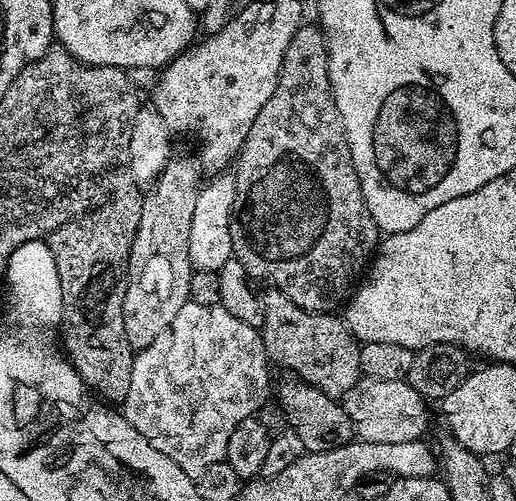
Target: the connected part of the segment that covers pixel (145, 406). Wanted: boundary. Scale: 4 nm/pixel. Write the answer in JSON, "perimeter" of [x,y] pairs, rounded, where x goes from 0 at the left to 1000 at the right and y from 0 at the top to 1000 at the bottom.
{"perimeter":[[[366,599],[353,621],[337,629],[337,645],[329,645],[291,693],[258,711],[252,780],[244,780],[236,822],[252,852],[260,852],[291,892],[314,900],[322,916],[337,916],[360,948],[380,954],[399,932],[434,918],[438,884],[446,884],[453,852],[479,832],[502,826],[504,814],[521,806],[531,760],[519,754],[519,737],[519,703],[494,647],[453,637],[428,609],[393,611]]]}

